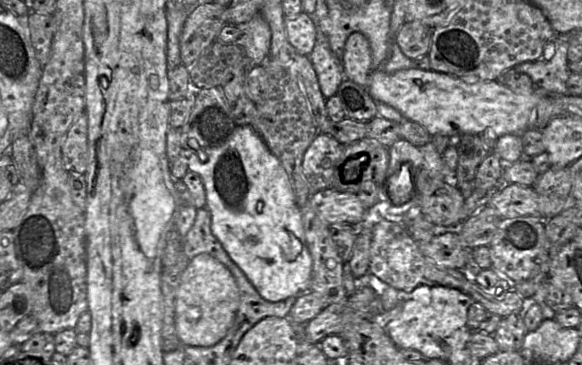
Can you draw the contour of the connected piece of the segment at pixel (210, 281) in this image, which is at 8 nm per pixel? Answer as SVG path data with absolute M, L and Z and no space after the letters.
M206 253L193 257L181 276L175 297L175 328L182 345L217 344L233 324L239 303L237 283L225 265Z

